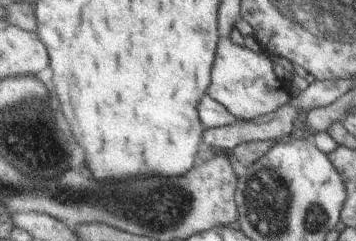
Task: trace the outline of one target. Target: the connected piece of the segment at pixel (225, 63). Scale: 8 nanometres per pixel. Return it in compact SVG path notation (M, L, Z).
M219 36L219 47L215 55L215 67L212 72L211 87L207 95L211 95L234 115L234 120L248 121L253 123L258 117L264 117L268 113L278 111L281 105L288 103L291 98L291 87L287 80L282 80L276 71L270 57L266 57L264 51L252 51L244 44L236 43L231 37Z

